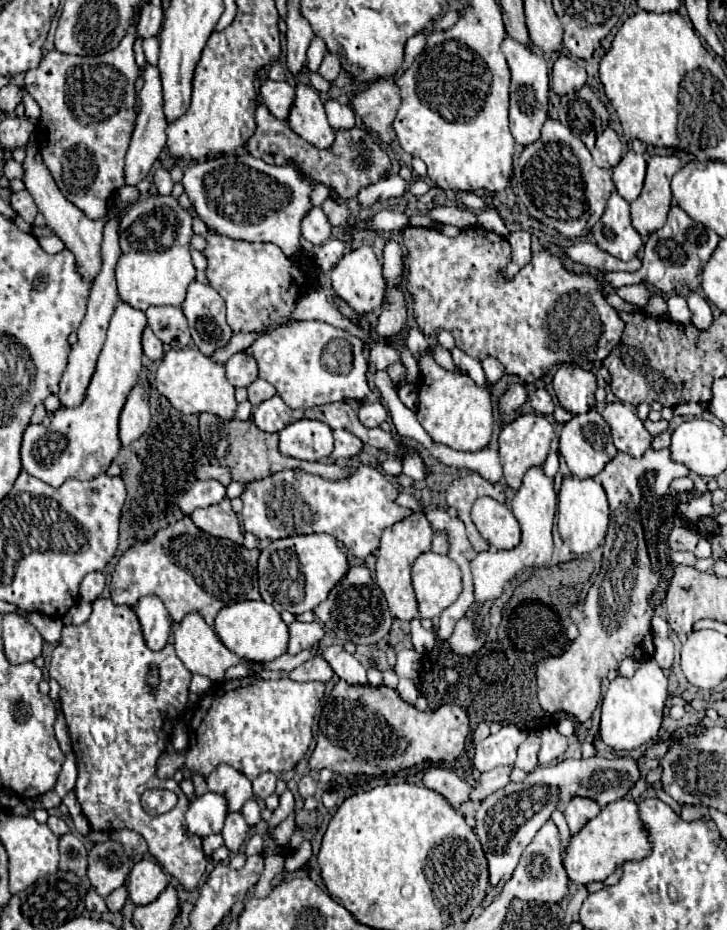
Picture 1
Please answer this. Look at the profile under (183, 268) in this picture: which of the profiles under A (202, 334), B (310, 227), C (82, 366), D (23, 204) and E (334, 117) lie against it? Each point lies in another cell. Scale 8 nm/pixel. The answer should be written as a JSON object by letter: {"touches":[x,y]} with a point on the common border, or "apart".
{"A":{"touches":[186,292]},"B":"apart","C":{"touches":[118,260]},"D":"apart","E":"apart"}

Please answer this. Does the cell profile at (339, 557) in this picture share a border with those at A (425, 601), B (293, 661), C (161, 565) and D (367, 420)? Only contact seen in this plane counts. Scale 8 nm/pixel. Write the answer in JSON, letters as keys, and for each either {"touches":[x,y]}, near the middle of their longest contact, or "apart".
{"A":"apart","B":"apart","C":{"touches":[257,576]},"D":"apart"}

